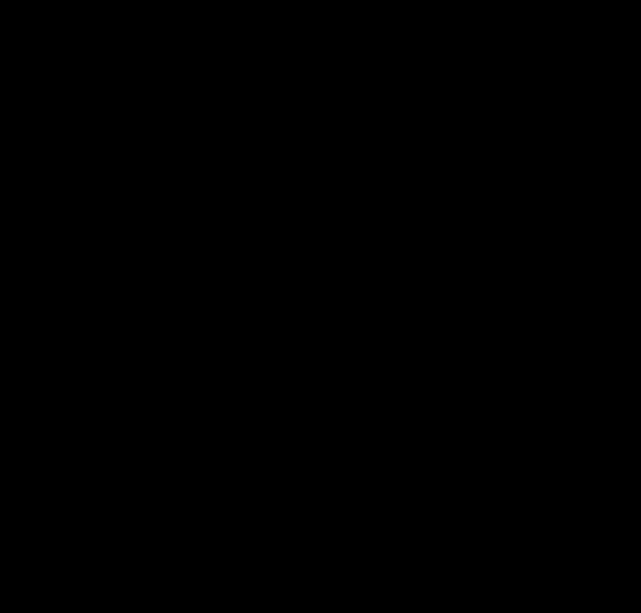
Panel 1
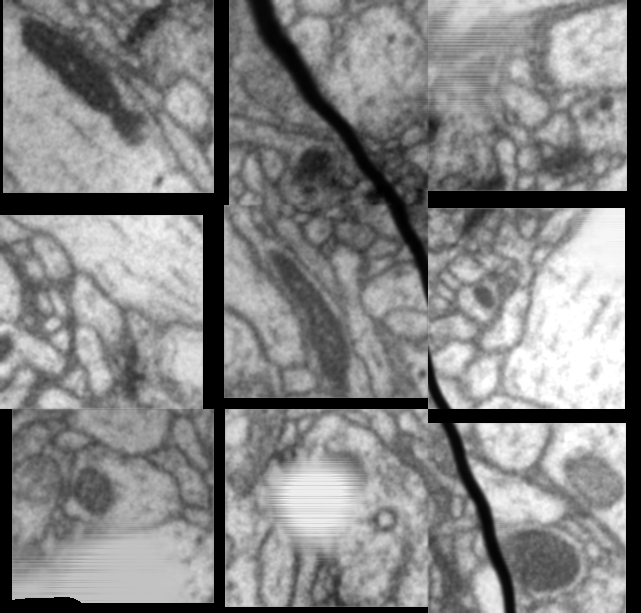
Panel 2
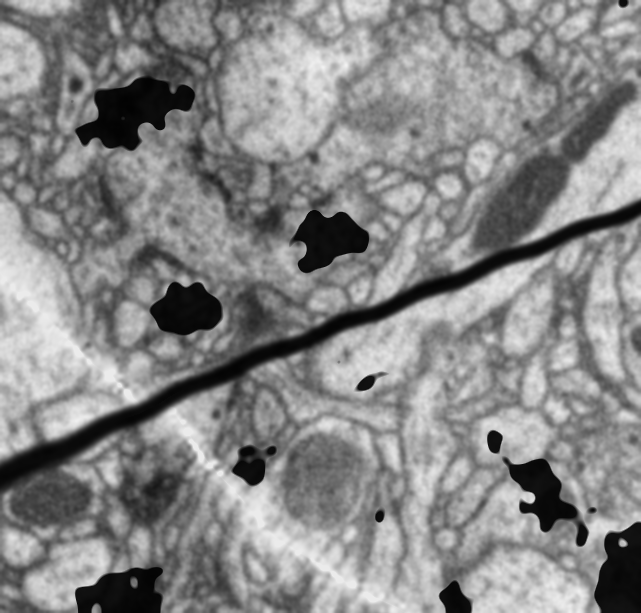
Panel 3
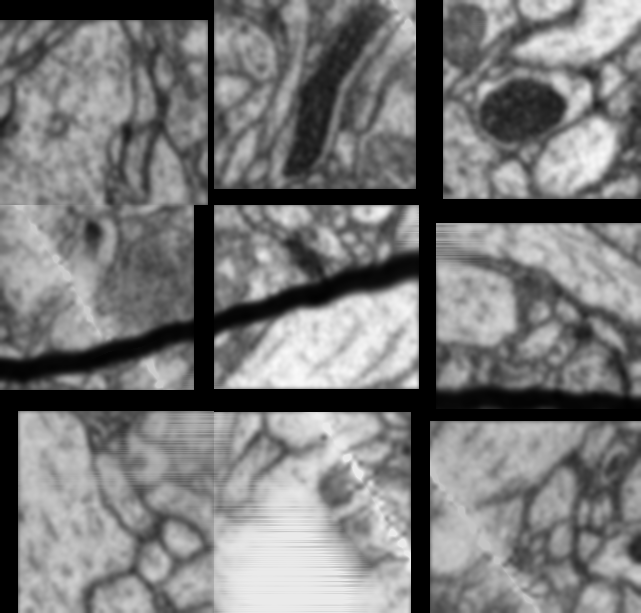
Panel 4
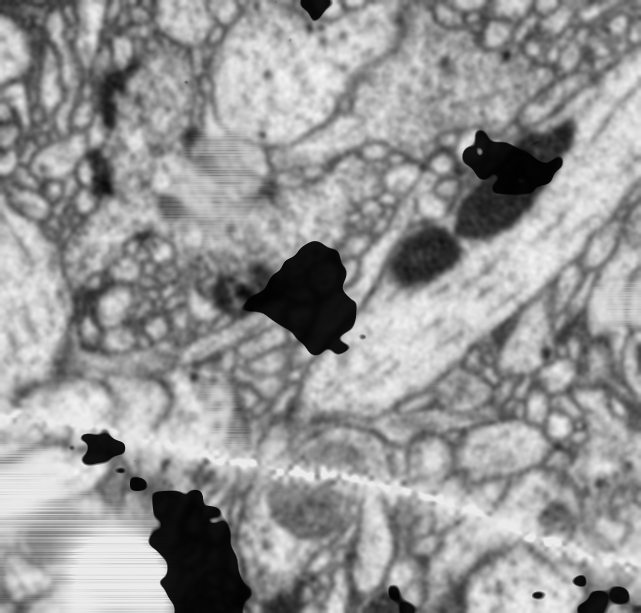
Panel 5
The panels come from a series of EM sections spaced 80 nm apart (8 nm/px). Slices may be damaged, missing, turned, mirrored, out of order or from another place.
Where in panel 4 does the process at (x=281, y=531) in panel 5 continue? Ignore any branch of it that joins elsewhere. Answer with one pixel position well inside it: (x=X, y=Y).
(x=88, y=78)

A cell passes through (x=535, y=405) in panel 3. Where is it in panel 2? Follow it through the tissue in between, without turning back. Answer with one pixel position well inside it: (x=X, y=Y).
(x=89, y=350)

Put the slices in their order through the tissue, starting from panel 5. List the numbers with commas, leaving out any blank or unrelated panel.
5, 3, 2, 4

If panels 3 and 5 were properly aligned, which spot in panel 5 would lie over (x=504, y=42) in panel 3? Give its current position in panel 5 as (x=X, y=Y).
(x=500, y=27)

